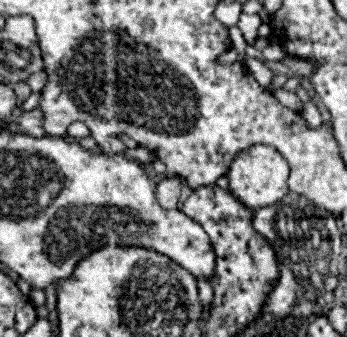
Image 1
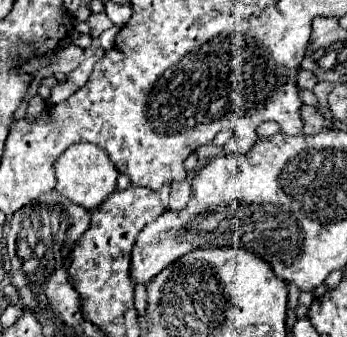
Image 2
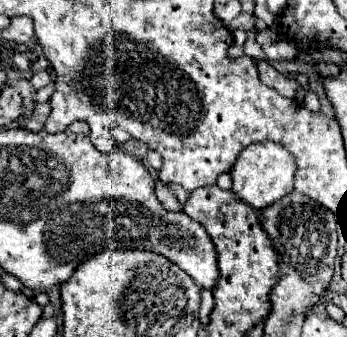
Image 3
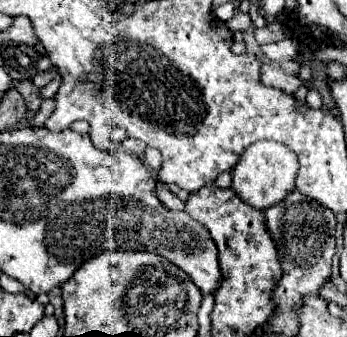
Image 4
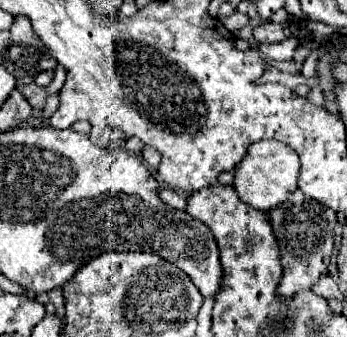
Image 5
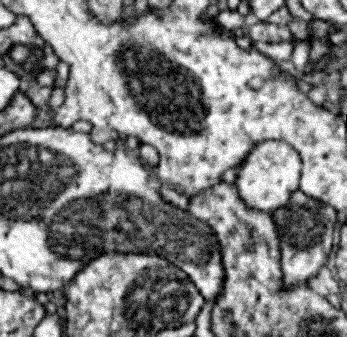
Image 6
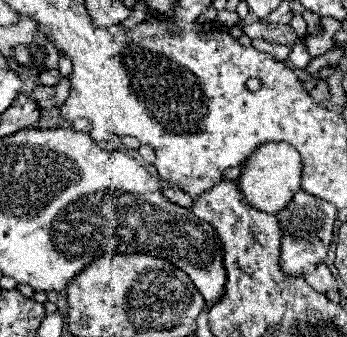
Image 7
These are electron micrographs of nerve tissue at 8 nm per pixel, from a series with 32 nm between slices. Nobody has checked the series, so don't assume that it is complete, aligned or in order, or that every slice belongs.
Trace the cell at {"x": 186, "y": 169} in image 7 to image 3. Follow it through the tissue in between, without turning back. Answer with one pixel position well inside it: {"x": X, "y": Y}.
{"x": 160, "y": 66}

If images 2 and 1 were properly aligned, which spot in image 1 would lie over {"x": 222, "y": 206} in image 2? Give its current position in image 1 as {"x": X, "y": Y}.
{"x": 124, "y": 206}

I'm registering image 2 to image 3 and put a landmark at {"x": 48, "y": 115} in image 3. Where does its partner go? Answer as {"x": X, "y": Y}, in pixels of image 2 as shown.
{"x": 298, "y": 115}

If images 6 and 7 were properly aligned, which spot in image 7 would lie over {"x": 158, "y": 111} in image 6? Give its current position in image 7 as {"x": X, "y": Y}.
{"x": 158, "y": 111}

